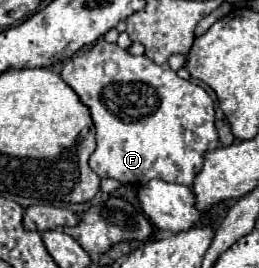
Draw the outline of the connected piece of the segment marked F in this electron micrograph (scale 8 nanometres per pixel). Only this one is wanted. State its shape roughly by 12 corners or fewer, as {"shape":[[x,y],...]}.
{"shape":[[99,39],[61,77],[91,111],[101,179],[191,187],[213,99]]}

